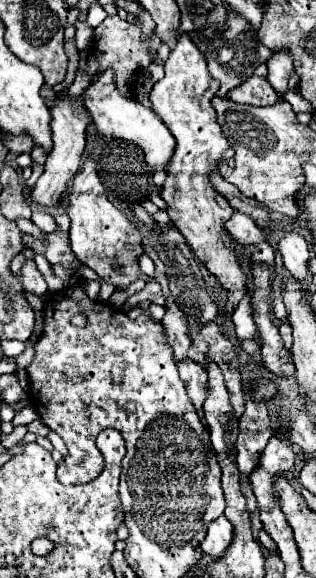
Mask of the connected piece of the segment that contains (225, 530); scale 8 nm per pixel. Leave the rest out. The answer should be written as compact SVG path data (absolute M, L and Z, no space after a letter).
M221 515L213 523L209 523L207 537L201 543L201 549L213 559L221 559L227 547L231 545L231 541L233 541L233 525L225 515Z

